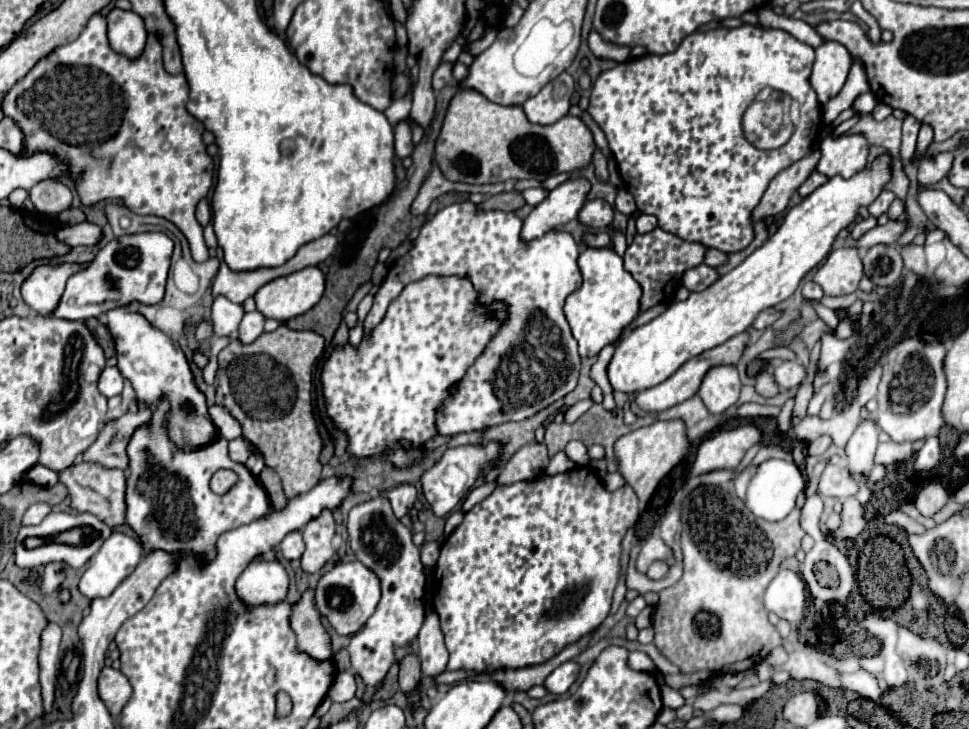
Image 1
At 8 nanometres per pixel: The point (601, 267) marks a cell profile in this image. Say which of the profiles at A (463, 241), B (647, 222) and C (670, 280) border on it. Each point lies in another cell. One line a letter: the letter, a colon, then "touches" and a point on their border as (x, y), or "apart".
A: touches (565, 301)
B: apart
C: touches (635, 280)

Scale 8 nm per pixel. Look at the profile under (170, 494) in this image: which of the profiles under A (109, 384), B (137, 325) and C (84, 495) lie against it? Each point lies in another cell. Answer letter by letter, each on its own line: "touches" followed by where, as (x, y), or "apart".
A: apart
B: touches (172, 442)
C: touches (125, 497)

